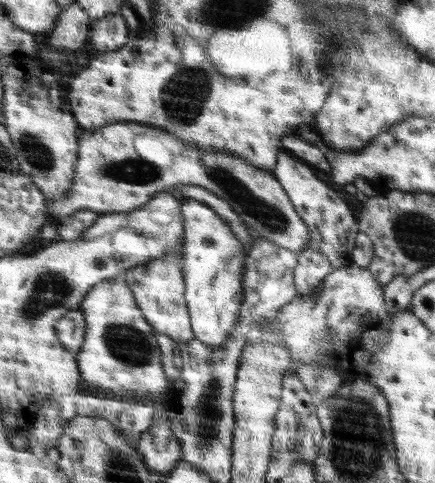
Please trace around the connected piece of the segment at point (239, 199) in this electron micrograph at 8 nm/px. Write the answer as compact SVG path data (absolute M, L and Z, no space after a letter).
M124 121L116 124L109 124L105 127L98 127L96 130L92 131L83 131L81 135L81 149L80 149L80 160L78 163L78 167L75 167L75 179L74 179L74 187L66 193L66 197L62 197L62 199L47 199L48 202L48 223L57 223L60 219L65 216L72 216L77 212L92 209L96 212L105 213L129 213L143 207L148 204L149 201L152 200L152 197L157 192L166 191L174 188L176 185L180 184L192 184L196 186L200 186L202 188L206 188L210 192L213 192L221 198L225 203L230 205L230 208L234 210L234 213L238 214L238 217L246 223L247 228L251 228L254 230L253 239L265 239L271 241L273 244L279 245L282 249L287 249L290 252L294 252L299 254L304 251L311 242L311 234L309 233L309 228L304 222L303 217L296 212L295 205L292 204L291 197L288 196L286 190L284 190L283 185L276 180L275 175L270 174L270 172L266 172L266 170L260 170L260 168L254 168L250 162L246 164L242 158L236 158L236 156L230 156L230 154L222 154L222 152L216 152L216 154L212 154L212 166L204 166L204 158L206 158L205 154L209 152L202 152L202 150L198 150L198 148L194 148L194 146L190 146L188 142L184 142L184 140L180 140L180 138L176 138L176 136L172 136L172 134L168 134L168 132L164 132L164 130L160 130L160 128L156 128L156 126L152 126L152 124L142 124L140 122L131 122Z

